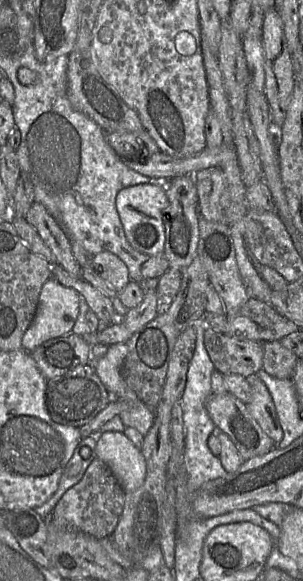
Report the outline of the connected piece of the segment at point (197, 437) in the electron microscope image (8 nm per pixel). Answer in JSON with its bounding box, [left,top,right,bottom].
[181,317,227,494]

